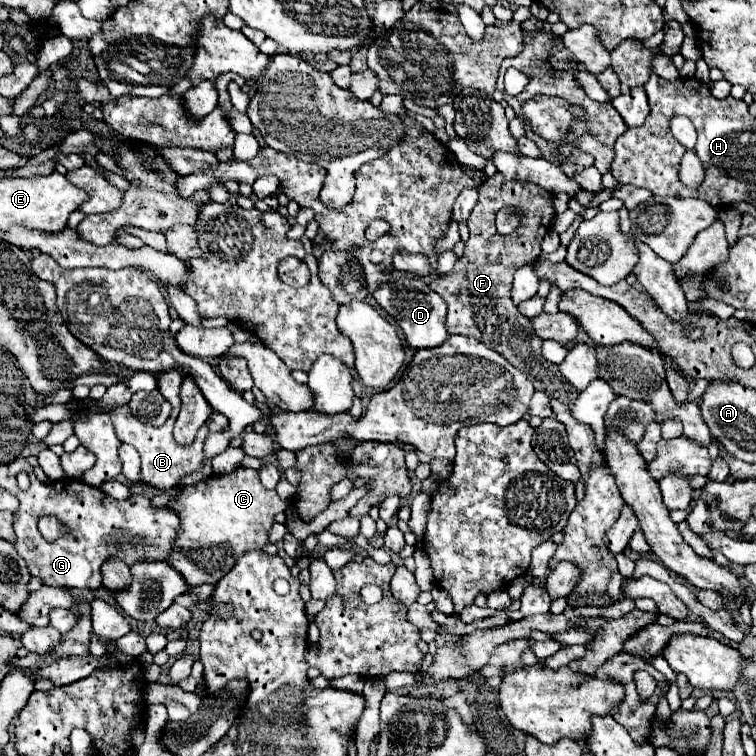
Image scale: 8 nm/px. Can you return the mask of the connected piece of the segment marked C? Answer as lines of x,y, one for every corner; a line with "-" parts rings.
236,468
230,474
210,476
208,480
198,482
194,486
184,486
180,498
168,508
172,508
178,514
180,530
178,530
178,534
174,538
172,554
166,558
166,564
170,564
174,570
180,572
180,576
190,586
188,592
194,594
196,586
202,586
202,584
216,586
216,582
224,574
228,574
230,566
234,566
238,556
242,556
246,550
264,548
264,544
268,544
268,532
272,528
274,516
278,512
286,510
286,502
276,494
276,490
266,490
258,482
258,472
256,470

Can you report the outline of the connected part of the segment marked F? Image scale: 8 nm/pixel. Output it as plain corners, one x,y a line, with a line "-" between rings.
500,172
486,178
478,190
478,202
468,218
470,238
464,246
464,256
456,260
452,274
434,280
430,284
430,288
436,294
440,294
442,300
448,304
448,316
446,316
448,334
474,336
488,348
502,354
510,364
514,364
526,376
530,376
530,382
534,384
536,390
546,392
556,420
566,426
568,442
578,460
582,480
586,480
590,464
604,462
604,460
594,446
592,428
578,422
576,418
570,418
568,408
570,408
570,402
574,402
574,398
578,398
578,390
574,390
574,386
570,386
558,374
558,366
554,366
552,362
546,362
542,358
542,354
540,354
542,340
538,340
538,338
534,338
534,334
530,334
530,320
526,316
518,314
518,308
510,302
510,286
512,286
514,272
520,266
524,266
526,262
532,262
540,256
540,252
542,252
540,244
542,244
542,238
548,228
544,224
526,224
526,226
518,226
516,234
512,234
512,236
500,236
496,232
494,218
496,218
496,212
506,206
520,206
526,212
528,210
530,212
552,212
552,208
550,208
552,192
542,190
542,186
538,186
534,182
506,180

